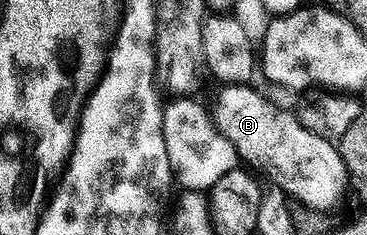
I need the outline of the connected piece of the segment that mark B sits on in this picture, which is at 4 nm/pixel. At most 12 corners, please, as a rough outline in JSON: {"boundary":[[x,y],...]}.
{"boundary":[[252,85],[210,107],[241,164],[324,211],[350,184],[339,146]]}

